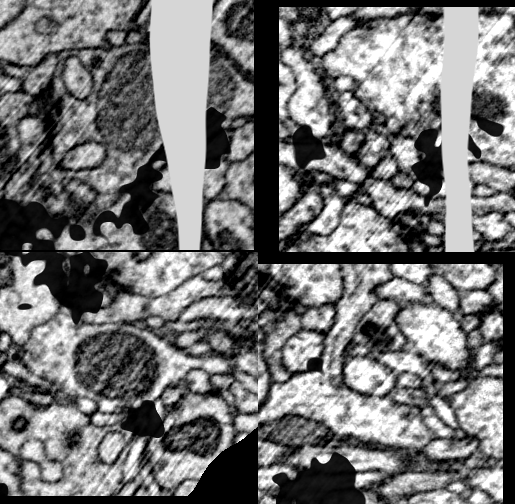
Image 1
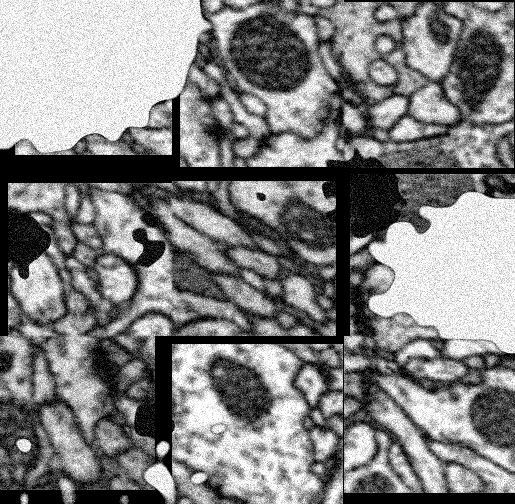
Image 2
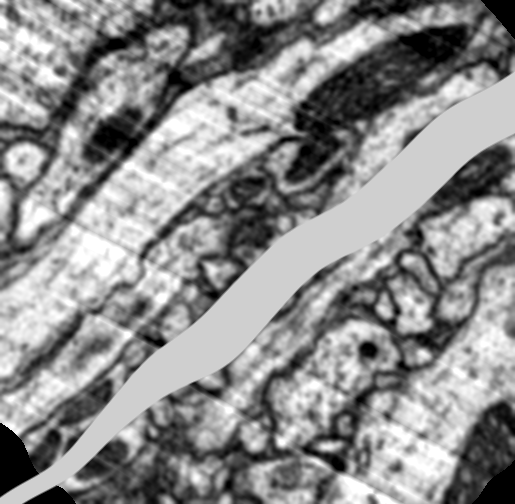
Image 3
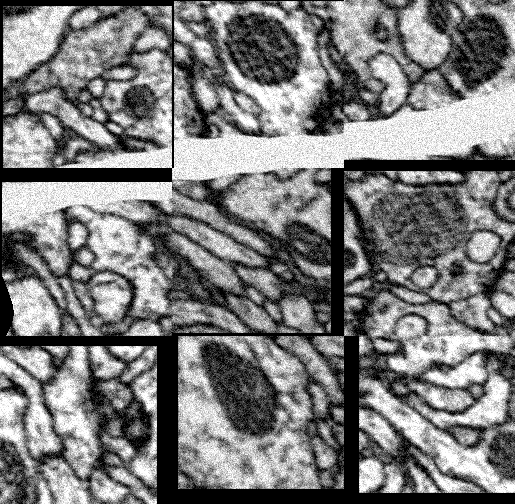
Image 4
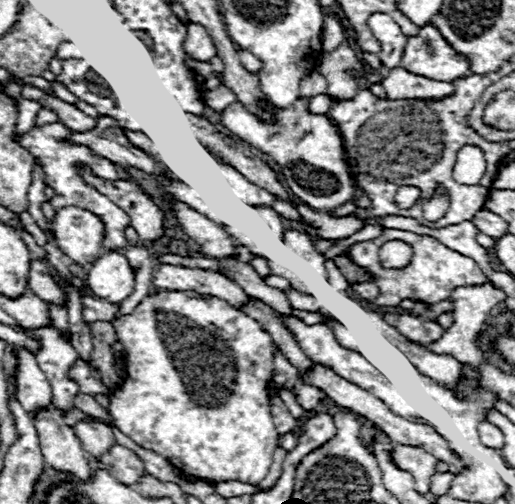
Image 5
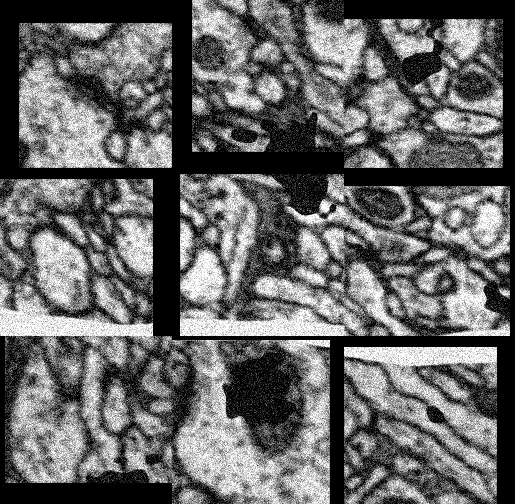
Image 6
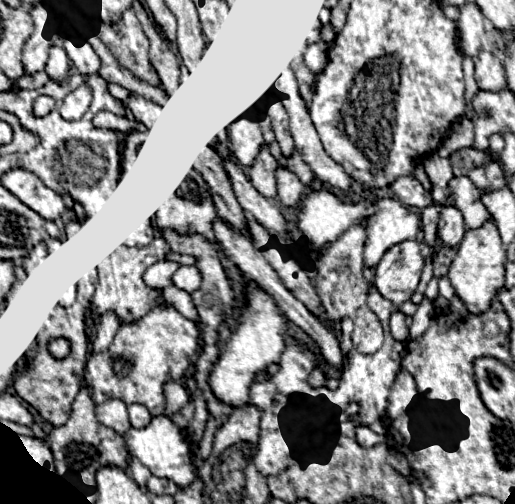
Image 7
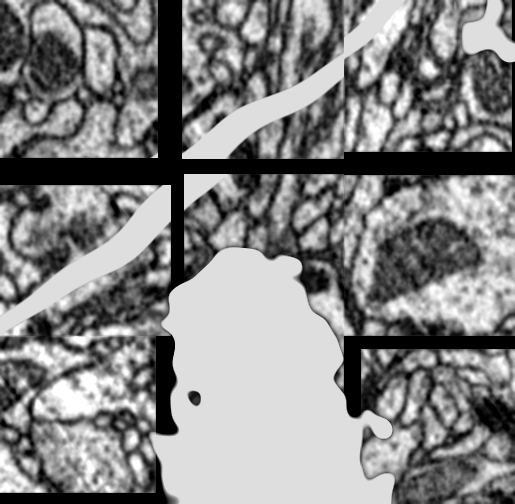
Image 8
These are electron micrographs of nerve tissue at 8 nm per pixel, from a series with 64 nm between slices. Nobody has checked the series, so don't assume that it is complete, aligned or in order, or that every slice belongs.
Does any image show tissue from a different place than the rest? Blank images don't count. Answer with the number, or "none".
3

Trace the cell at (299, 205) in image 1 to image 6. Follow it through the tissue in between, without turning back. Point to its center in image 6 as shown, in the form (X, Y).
(451, 385)

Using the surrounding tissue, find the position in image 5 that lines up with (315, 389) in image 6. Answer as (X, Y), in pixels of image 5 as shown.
(253, 360)

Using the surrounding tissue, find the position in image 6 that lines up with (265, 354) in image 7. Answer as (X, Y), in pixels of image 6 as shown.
(263, 77)

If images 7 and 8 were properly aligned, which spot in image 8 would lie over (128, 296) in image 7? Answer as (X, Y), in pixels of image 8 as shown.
(86, 197)

